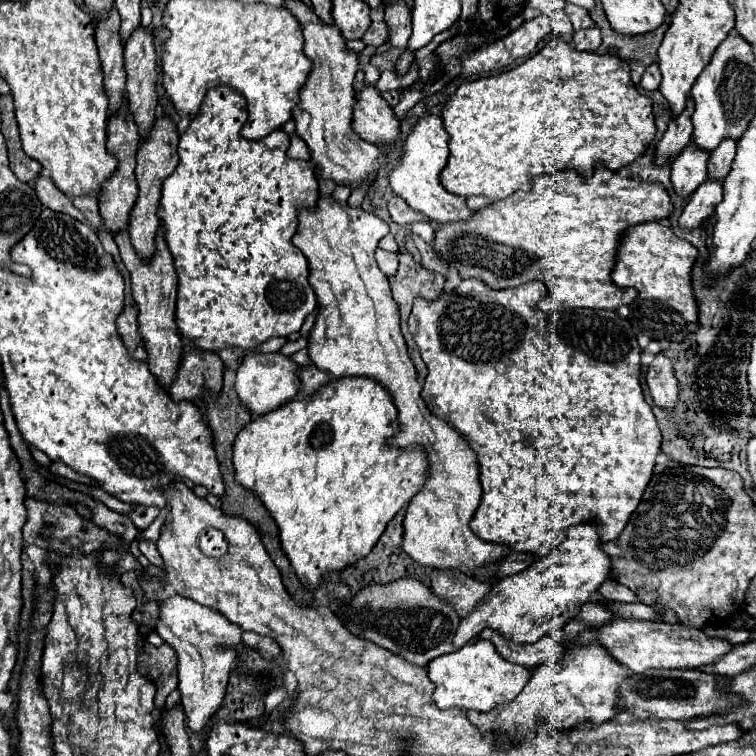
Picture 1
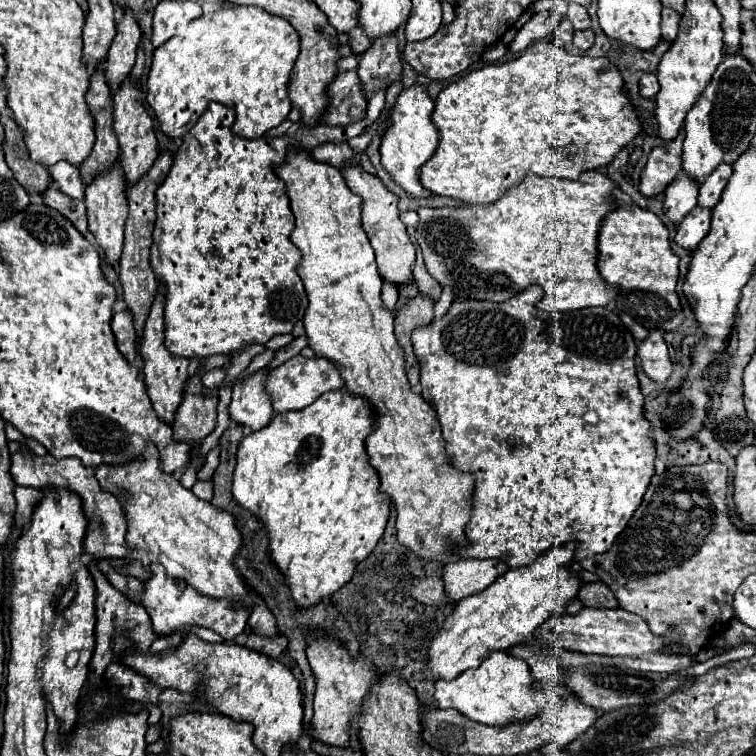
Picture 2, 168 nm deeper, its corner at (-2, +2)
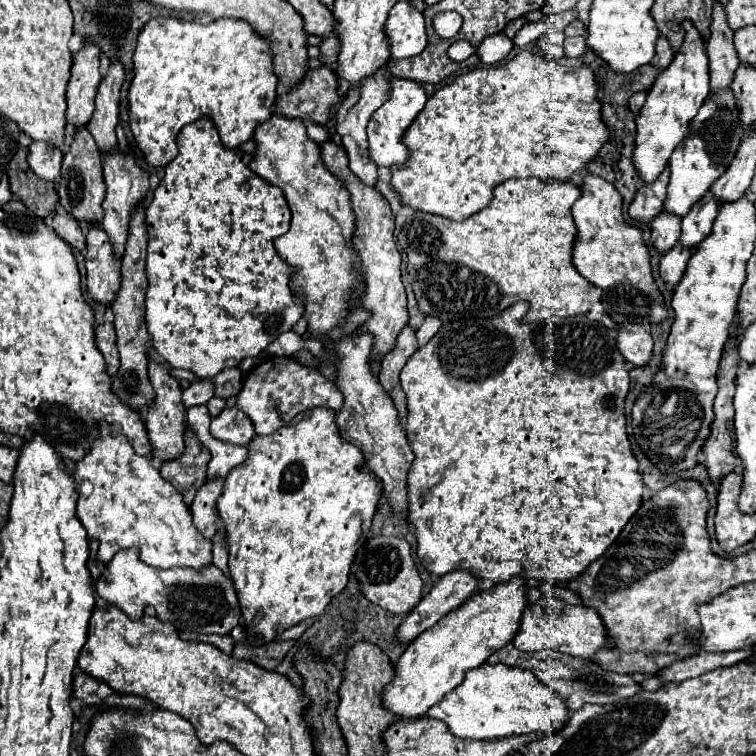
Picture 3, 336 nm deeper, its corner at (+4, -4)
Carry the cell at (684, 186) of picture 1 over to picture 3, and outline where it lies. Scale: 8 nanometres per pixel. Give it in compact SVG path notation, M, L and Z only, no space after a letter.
M660 212L660 216L656 216L650 222L650 228L652 228L652 236L650 236L652 246L660 254L666 254L678 242L678 236L680 236L678 216L666 216L666 212Z

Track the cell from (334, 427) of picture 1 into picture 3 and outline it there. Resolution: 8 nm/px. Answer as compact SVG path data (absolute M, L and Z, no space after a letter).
M234 406L212 420L210 434L236 446L250 444L248 458L226 476L218 498L218 516L228 534L228 570L242 610L246 644L264 646L294 624L320 616L326 604L348 584L350 564L366 532L370 532L382 482L364 466L364 454L340 436L336 414L328 408L298 414L274 434L254 436L252 424Z

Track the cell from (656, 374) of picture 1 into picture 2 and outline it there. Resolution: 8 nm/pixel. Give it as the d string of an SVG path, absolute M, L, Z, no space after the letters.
M652 330L650 336L638 346L640 366L654 382L666 382L672 374L672 360L668 356L668 346L660 330Z

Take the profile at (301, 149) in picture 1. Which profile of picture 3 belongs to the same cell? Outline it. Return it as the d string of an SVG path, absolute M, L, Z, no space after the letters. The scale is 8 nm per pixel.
M306 124L306 128L308 128L308 136L310 136L316 144L322 144L324 140L328 140L328 130L326 130L326 126Z

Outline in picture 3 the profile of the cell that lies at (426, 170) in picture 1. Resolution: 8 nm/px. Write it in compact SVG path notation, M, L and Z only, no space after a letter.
M390 76L388 82L390 82L388 100L372 114L368 128L366 128L368 144L370 144L370 158L378 166L386 166L386 168L390 168L392 164L402 164L402 160L410 156L410 150L402 144L402 134L414 122L414 118L422 112L426 104L426 92L422 84L414 80L406 80L406 78L394 78L394 76Z

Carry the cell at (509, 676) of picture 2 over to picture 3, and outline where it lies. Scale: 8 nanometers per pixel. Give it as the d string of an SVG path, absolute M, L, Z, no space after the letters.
M484 664L466 674L464 682L444 696L440 704L430 708L430 718L448 724L450 732L460 738L490 740L516 734L556 734L568 718L566 702L550 692L530 670L506 664Z

